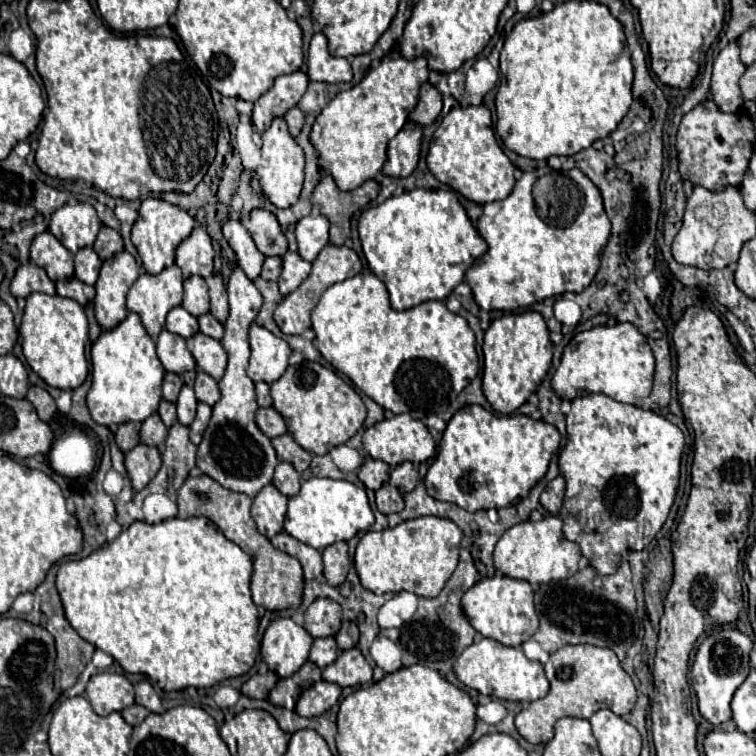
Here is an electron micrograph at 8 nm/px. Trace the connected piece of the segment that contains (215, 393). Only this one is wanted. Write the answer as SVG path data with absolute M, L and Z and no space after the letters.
M196 370L198 374L196 374L196 384L194 384L194 392L196 392L196 398L200 400L200 402L206 402L206 404L210 404L210 406L214 406L216 402L218 402L218 398L220 398L220 390L218 390L218 382L210 376L210 374L206 374L204 370Z

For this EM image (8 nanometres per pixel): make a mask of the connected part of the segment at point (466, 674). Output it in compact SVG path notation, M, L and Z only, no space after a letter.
M480 638L472 642L458 658L456 676L468 688L478 690L486 696L496 696L500 700L516 700L516 702L532 702L540 700L548 694L548 680L544 674L544 666L540 662L532 662L524 656L522 648L504 646L492 638Z

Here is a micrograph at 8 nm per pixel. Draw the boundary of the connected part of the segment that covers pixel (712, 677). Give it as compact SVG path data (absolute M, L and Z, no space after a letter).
M738 630L712 632L700 644L690 674L692 674L692 686L698 698L698 710L712 726L720 726L732 718L730 702L734 692L750 672L750 660L748 660L750 650L752 650L752 640Z

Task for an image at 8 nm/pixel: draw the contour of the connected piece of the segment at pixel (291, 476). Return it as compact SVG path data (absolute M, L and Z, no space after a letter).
M280 462L276 466L272 484L288 498L296 496L296 492L300 492L300 476L298 476L298 472L294 470L294 466L290 462Z

